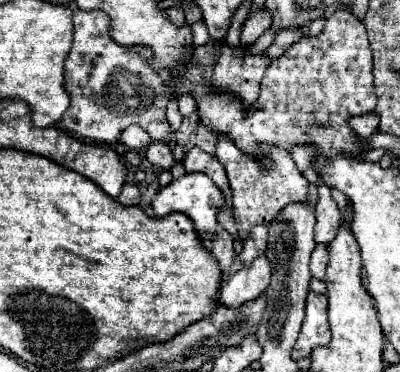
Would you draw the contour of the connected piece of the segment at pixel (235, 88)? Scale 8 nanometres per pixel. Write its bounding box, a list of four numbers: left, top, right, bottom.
[212,44,270,108]

